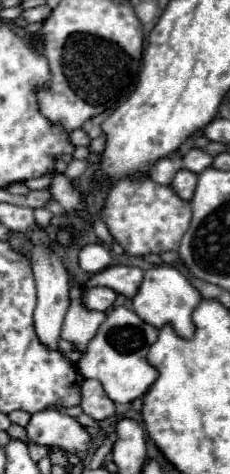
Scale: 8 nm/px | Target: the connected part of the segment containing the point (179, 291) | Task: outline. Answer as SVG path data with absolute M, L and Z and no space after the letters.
M158 265L158 267L144 271L144 281L142 281L136 297L132 299L134 311L144 323L150 323L156 329L170 325L182 339L190 339L196 331L196 327L192 323L192 311L198 307L200 301L202 301L202 297L192 287L190 279L172 265Z

